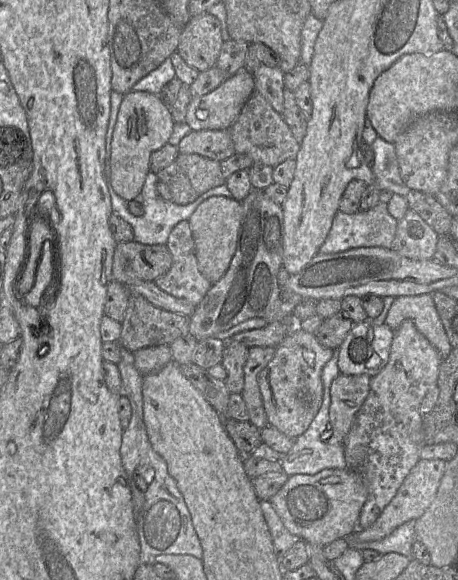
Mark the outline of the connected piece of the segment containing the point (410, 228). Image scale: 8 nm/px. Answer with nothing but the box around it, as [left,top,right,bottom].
[392,209,439,260]

